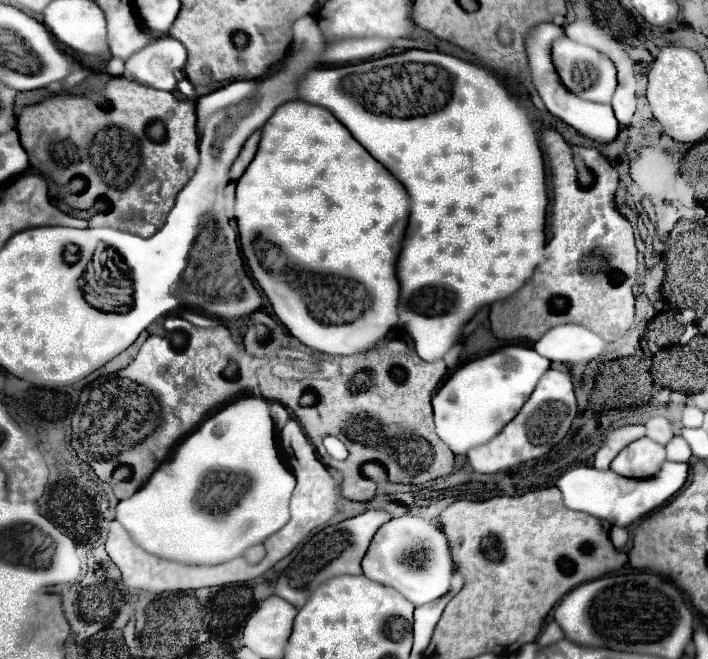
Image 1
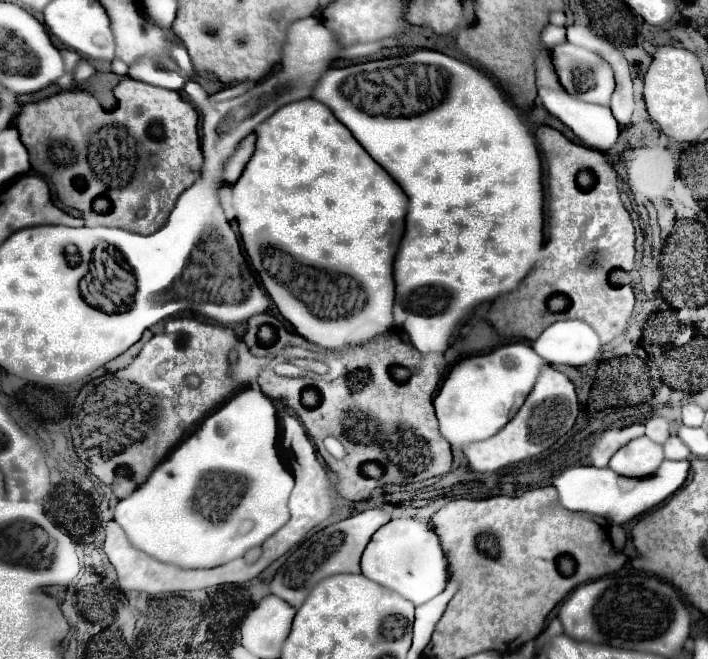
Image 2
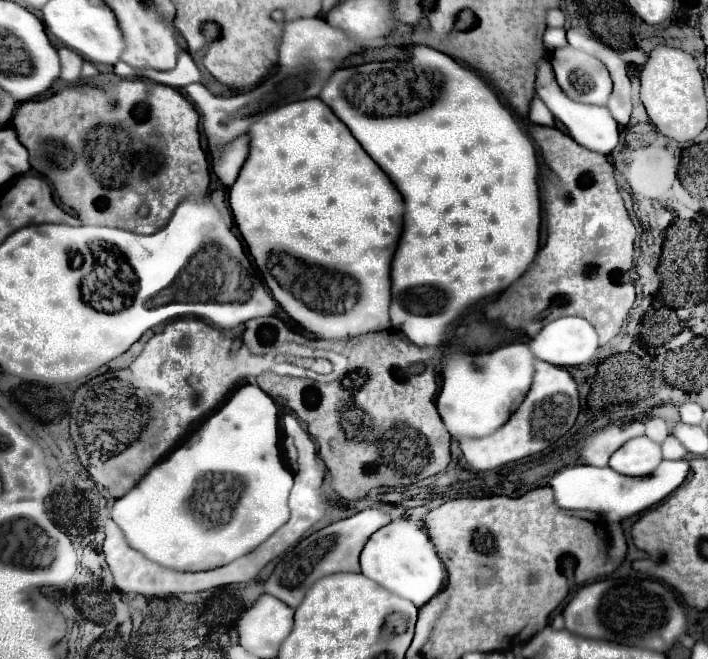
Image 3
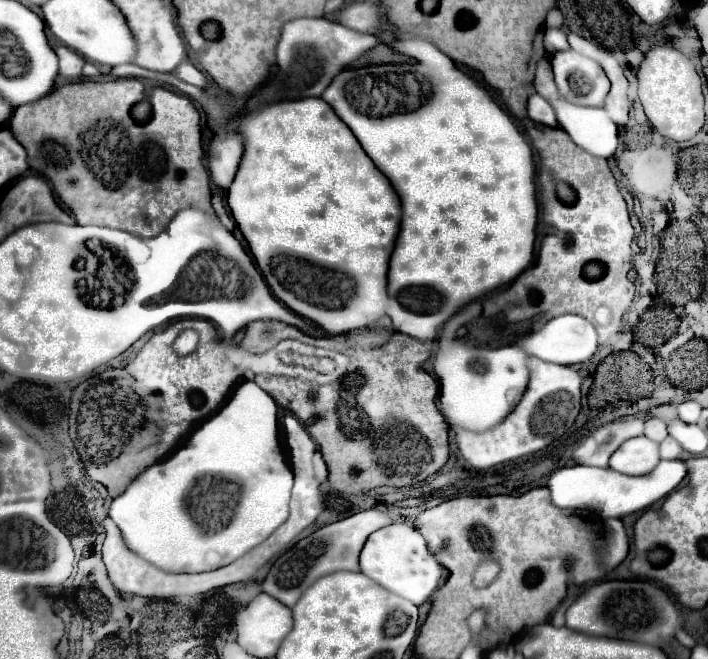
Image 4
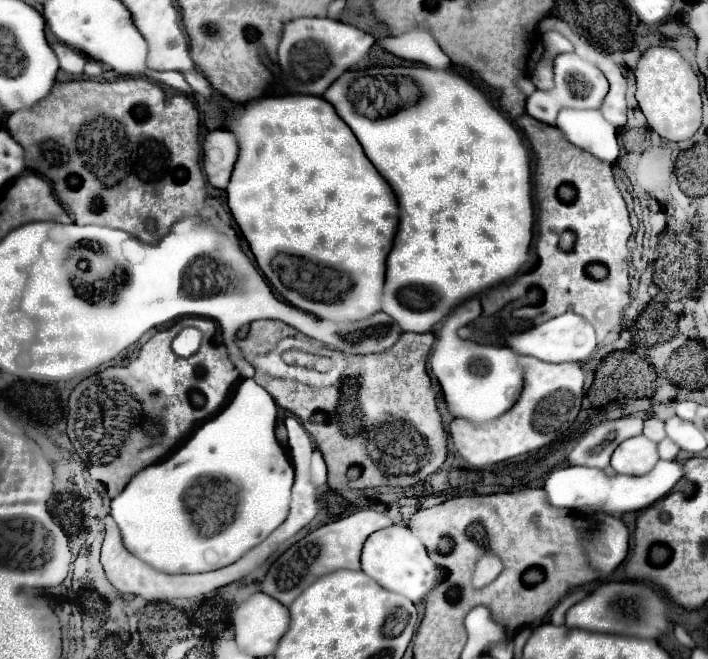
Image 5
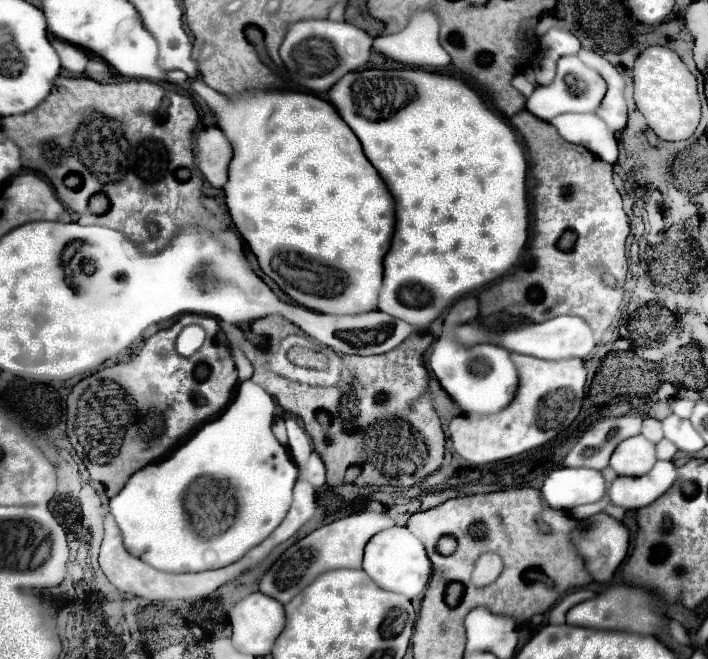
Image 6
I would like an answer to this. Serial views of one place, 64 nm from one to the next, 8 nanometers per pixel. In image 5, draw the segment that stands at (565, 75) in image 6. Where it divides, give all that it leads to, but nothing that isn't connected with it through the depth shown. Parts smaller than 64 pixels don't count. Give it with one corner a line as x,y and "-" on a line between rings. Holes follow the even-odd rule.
560,54
554,60
554,88
536,90
526,102
526,112
544,124
554,124
562,108
578,108
578,110
600,108
606,94
608,94
608,80
596,66
586,64
576,54

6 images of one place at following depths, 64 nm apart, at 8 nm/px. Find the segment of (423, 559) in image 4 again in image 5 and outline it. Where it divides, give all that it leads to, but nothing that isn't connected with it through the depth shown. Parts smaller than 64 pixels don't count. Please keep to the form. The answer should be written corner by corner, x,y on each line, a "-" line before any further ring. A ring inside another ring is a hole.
398,524
378,530
366,540
362,550
362,570
382,588
402,594
412,602
422,602
438,580
438,566
428,558
422,540
414,536
408,526

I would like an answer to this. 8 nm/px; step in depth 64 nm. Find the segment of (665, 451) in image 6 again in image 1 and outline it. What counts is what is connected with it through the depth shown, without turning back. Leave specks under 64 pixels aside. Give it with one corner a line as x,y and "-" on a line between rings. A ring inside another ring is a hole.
674,436
668,444
666,444
666,458
670,462
690,462
692,452
688,448
688,442
682,436

